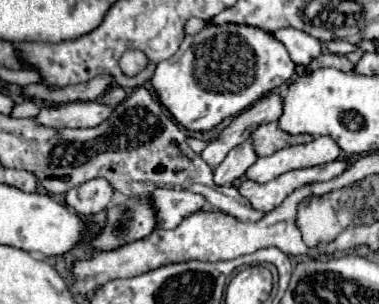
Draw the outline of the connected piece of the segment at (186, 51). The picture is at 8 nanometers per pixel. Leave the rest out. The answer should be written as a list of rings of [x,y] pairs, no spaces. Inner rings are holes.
[[[207,24],[195,36],[185,36],[179,50],[171,58],[157,64],[151,84],[161,104],[167,106],[167,110],[175,116],[175,120],[181,126],[185,126],[191,132],[209,132],[215,126],[219,126],[225,118],[241,114],[245,108],[255,104],[255,100],[285,84],[293,76],[293,72],[295,64],[291,62],[285,46],[279,44],[279,40],[275,40],[269,32],[243,24]]]

